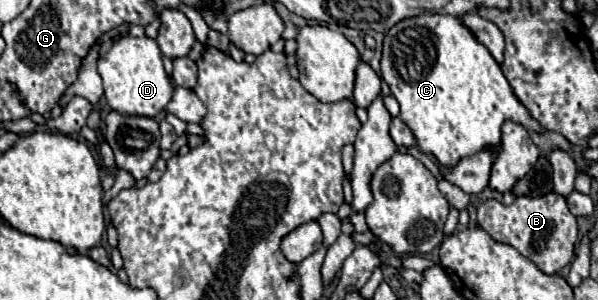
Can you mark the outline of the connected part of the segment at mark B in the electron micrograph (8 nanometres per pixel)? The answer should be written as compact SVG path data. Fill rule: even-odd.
M555 192L539 198L519 196L511 206L505 206L497 200L485 200L477 208L477 226L483 228L495 242L513 246L545 274L557 274L573 260L575 242L579 238L575 216L569 212L565 198Z

